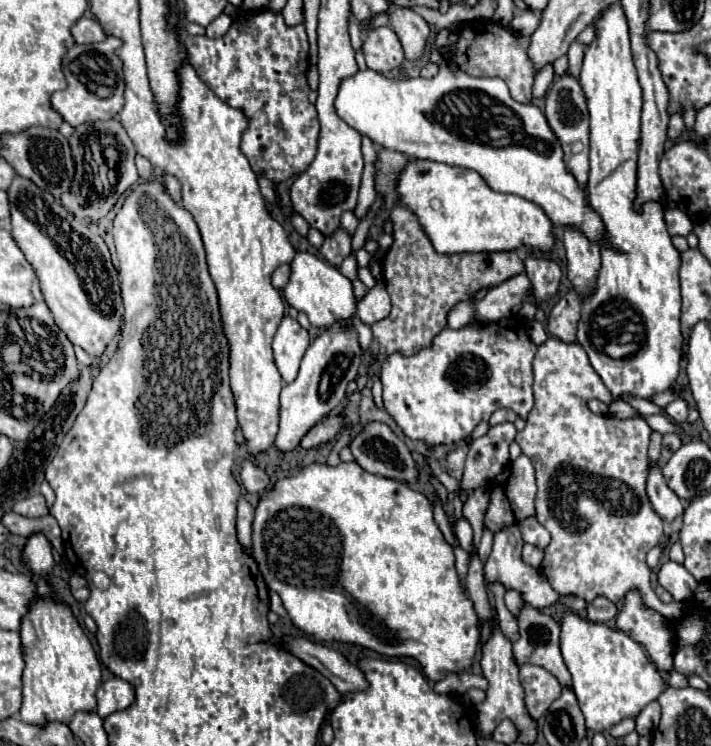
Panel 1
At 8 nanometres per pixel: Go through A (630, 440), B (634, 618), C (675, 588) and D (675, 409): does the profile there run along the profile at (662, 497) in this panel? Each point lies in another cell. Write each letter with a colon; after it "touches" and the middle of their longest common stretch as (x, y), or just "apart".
A: touches (648, 496)
B: apart
C: apart
D: apart

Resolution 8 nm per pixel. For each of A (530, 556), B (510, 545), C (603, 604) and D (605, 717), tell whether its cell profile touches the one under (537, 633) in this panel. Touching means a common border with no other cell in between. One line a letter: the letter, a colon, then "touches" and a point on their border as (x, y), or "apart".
A: apart
B: touches (533, 607)
C: apart
D: touches (561, 653)

